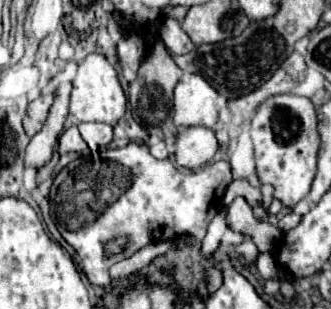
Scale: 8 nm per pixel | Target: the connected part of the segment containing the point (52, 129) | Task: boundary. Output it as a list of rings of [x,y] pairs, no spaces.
[[[71,82],[59,84],[57,98],[51,106],[51,112],[49,112],[49,118],[47,118],[43,130],[37,132],[27,146],[25,166],[43,168],[51,160],[57,138],[65,126],[65,118],[67,118],[67,110],[69,110],[69,94],[71,94]]]

